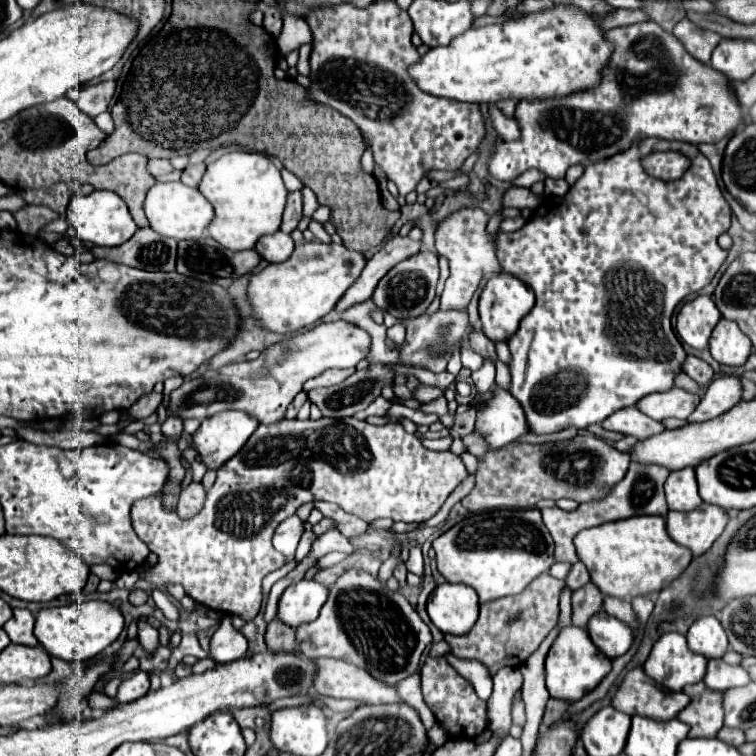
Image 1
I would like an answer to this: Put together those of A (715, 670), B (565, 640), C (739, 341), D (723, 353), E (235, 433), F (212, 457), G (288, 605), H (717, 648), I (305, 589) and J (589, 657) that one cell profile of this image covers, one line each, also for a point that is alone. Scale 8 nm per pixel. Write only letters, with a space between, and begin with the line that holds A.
A
B J
C D
E F
G I
H

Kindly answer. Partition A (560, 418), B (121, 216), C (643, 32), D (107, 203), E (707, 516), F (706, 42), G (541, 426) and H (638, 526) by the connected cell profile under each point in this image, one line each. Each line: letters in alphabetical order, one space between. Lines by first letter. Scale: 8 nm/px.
A G
B D
C
E
F
H

